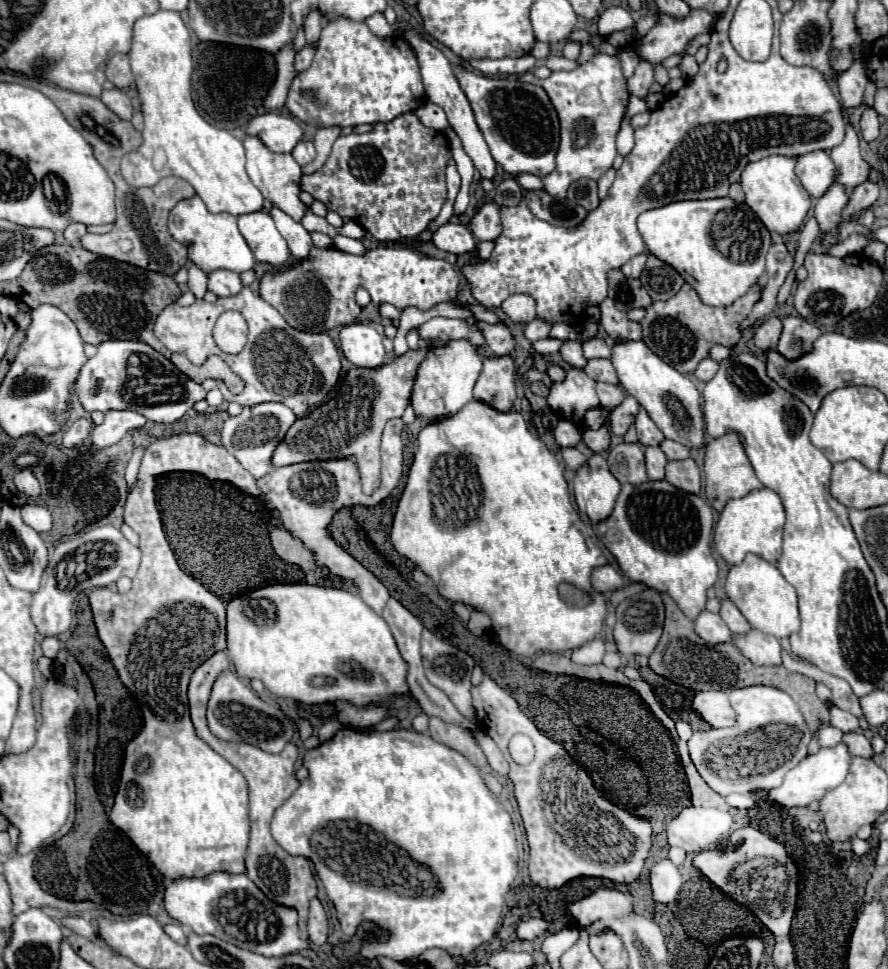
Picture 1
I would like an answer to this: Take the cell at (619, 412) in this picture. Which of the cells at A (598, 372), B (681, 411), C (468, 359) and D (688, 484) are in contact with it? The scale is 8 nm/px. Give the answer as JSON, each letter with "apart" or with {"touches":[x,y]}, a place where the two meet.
{"A":"apart","B":{"touches":[634,398]},"C":"apart","D":"apart"}

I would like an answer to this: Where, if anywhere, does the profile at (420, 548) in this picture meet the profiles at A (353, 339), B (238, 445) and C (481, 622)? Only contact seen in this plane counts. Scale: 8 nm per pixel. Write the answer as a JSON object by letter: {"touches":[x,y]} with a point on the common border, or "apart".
{"A":"apart","B":"apart","C":{"touches":[487,615]}}

